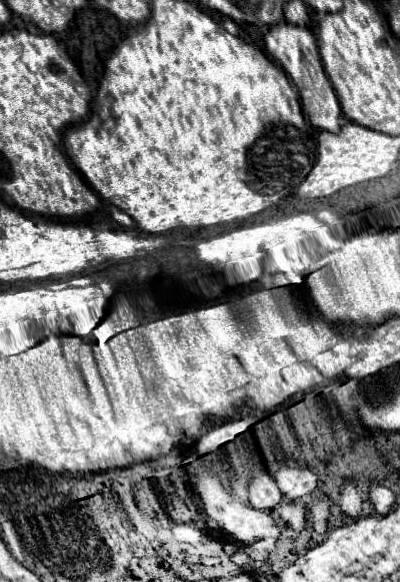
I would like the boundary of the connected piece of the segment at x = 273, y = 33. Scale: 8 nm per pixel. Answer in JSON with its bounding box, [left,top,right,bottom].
[264,22,342,132]

